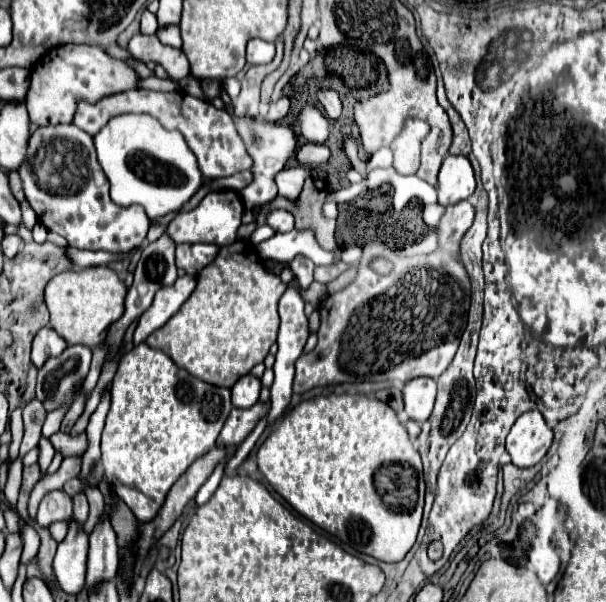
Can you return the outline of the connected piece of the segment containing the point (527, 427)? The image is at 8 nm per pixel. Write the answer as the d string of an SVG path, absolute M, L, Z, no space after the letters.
M539 411L523 413L507 435L507 453L517 467L537 465L553 443L553 431Z

